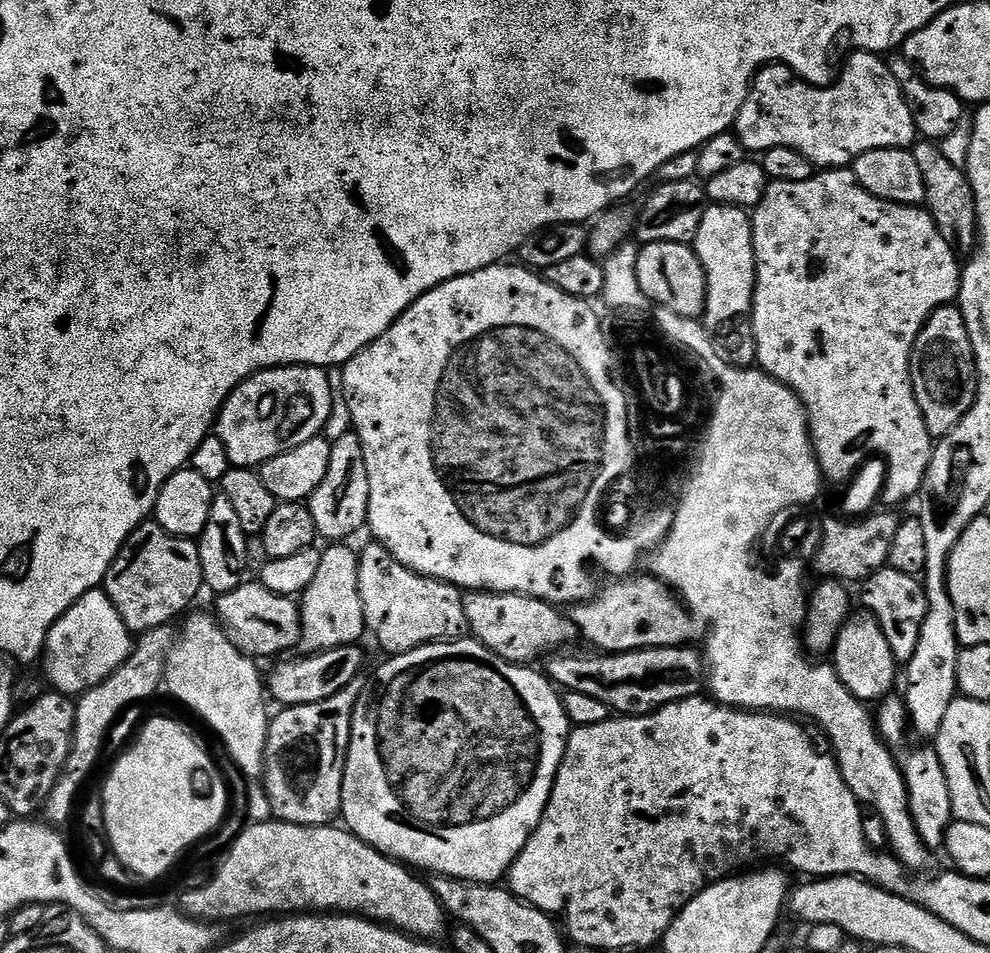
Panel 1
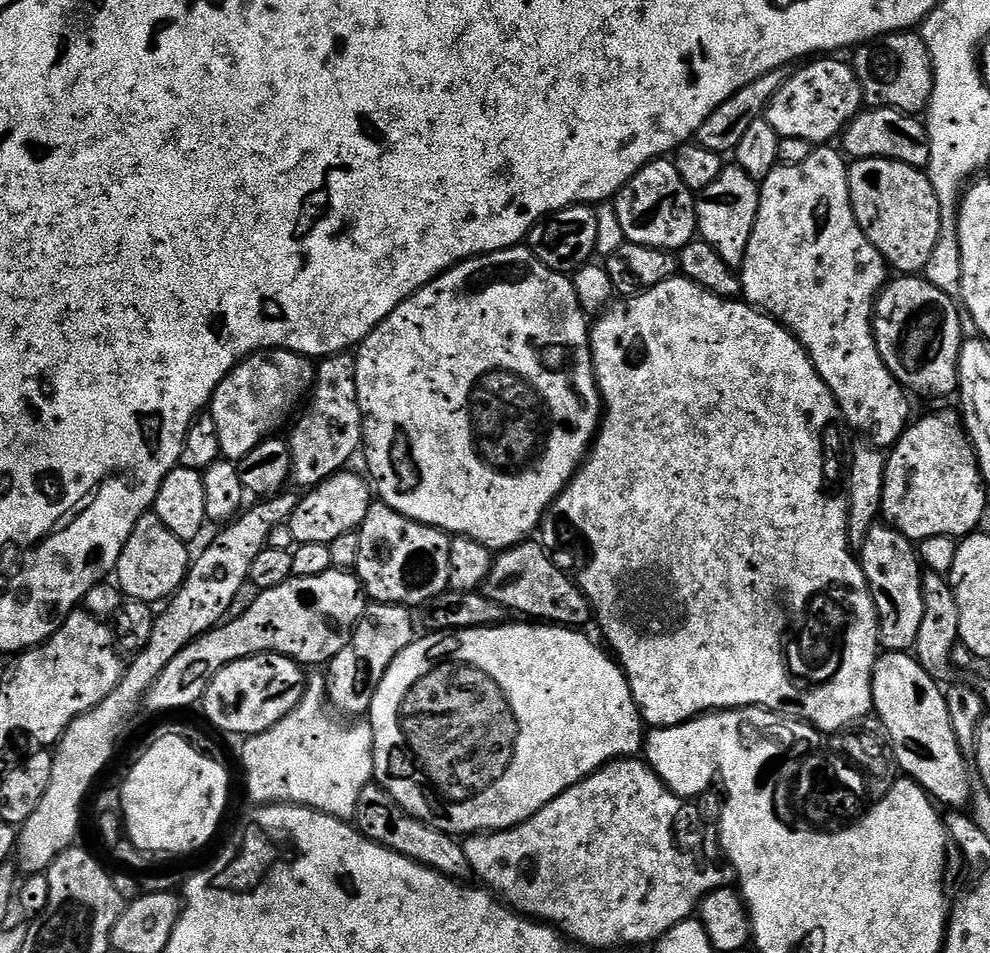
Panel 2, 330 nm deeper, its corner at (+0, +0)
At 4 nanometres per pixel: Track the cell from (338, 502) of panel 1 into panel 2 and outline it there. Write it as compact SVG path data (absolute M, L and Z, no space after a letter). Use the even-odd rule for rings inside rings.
M348 471L337 472L329 480L323 480L315 488L301 495L300 505L294 510L292 519L288 521L296 544L306 542L332 544L334 538L342 538L342 534L359 529L360 523L364 521L370 506L374 503L374 492L363 475L355 476Z

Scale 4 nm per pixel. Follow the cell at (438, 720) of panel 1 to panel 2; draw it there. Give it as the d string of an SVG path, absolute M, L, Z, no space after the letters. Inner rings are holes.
M505 622L503 624L492 624L488 628L454 628L451 632L434 632L413 639L412 644L406 646L406 650L399 652L390 662L390 666L386 670L382 682L376 687L376 693L372 699L370 723L372 726L372 733L374 734L375 783L379 784L380 787L385 788L387 792L389 792L389 794L391 794L392 797L394 797L414 818L418 818L422 822L426 822L430 826L434 826L443 832L449 832L451 836L457 838L467 838L473 834L487 834L490 832L501 832L507 828L516 828L522 822L526 822L530 819L534 814L538 814L538 810L542 810L547 804L554 802L554 798L561 796L561 794L563 794L570 786L574 786L580 780L586 779L590 773L598 771L599 768L603 768L604 765L610 763L611 760L635 757L644 746L644 738L646 735L645 717L641 716L640 706L634 702L632 691L628 685L628 678L625 676L623 668L620 667L619 663L617 663L603 647L600 649L590 637L583 636L583 631L575 628L569 628L558 624L549 624L547 622L520 623L524 624L511 624L511 622Z

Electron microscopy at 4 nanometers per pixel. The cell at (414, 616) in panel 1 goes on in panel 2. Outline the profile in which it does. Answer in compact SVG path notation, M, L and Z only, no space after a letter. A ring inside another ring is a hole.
M379 502L372 503L358 531L360 545L354 571L369 601L415 606L448 591L452 545L449 533L406 518Z

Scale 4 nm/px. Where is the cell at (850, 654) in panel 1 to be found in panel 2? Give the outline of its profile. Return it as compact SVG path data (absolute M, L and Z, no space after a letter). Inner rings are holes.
M889 651L877 655L876 665L872 671L872 706L875 715L880 715L880 720L884 723L882 732L894 750L897 769L907 779L921 784L937 805L949 804L947 806L949 809L960 810L972 799L974 776L970 771L969 761L968 764L964 761L967 760L966 754L960 749L960 743L954 734L944 693L945 689L920 665L915 655Z

